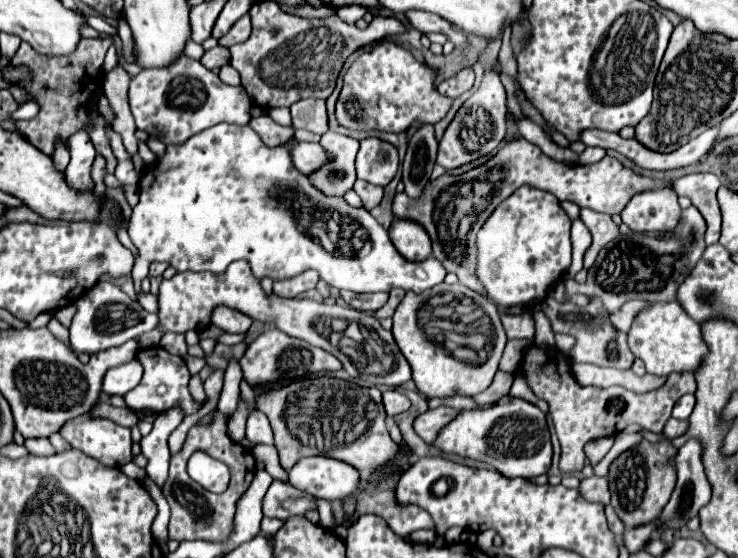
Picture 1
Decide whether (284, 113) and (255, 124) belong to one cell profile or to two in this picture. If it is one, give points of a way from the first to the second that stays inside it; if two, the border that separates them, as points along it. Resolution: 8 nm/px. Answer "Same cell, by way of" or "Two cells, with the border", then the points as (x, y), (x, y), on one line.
Two cells, with the border (266, 112), (267, 115), (271, 116), (277, 123), (280, 123), (282, 126), (285, 127), (291, 127)

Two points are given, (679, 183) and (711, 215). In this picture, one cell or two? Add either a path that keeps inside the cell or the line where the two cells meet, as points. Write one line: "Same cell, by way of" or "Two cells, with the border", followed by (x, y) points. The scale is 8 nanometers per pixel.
Same cell, by way of (697, 197)

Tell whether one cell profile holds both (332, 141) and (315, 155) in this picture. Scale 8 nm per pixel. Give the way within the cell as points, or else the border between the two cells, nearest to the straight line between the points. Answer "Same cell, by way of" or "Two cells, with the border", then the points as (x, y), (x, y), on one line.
Two cells, with the border (309, 175), (314, 173), (315, 169), (323, 168), (323, 165), (327, 165), (332, 160), (332, 155), (328, 154), (327, 150), (319, 143)

